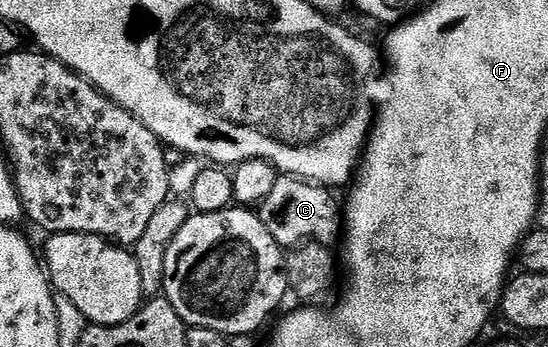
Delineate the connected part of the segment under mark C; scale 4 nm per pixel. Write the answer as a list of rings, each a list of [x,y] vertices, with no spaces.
[[[280,176],[270,196],[260,202],[258,213],[262,224],[266,224],[266,232],[274,236],[281,248],[295,248],[305,242],[331,247],[332,242],[339,243],[342,238],[342,202],[336,199],[336,194],[335,189],[311,180]]]

